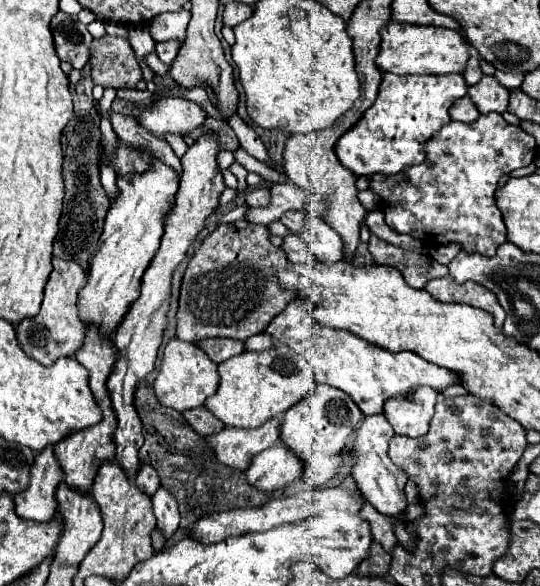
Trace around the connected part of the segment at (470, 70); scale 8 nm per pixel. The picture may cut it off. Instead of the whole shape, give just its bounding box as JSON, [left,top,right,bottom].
[463,47,483,87]

